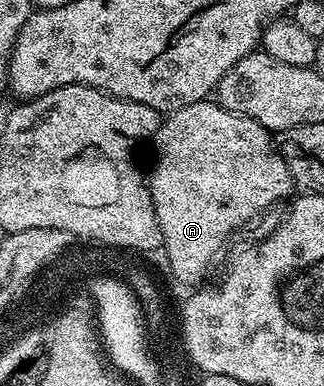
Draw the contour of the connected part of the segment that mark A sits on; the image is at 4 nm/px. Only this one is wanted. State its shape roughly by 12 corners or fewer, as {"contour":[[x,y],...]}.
{"contour":[[214,100],[173,111],[148,185],[174,278],[294,177],[271,131]]}

